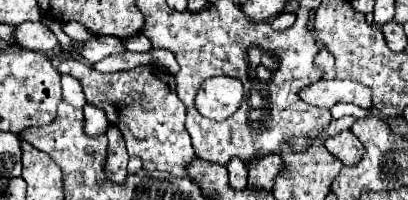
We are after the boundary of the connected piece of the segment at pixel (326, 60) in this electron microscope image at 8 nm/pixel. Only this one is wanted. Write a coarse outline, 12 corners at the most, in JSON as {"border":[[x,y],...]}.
{"border":[[320,49],[316,65],[324,69],[324,79],[334,79],[334,57]]}

